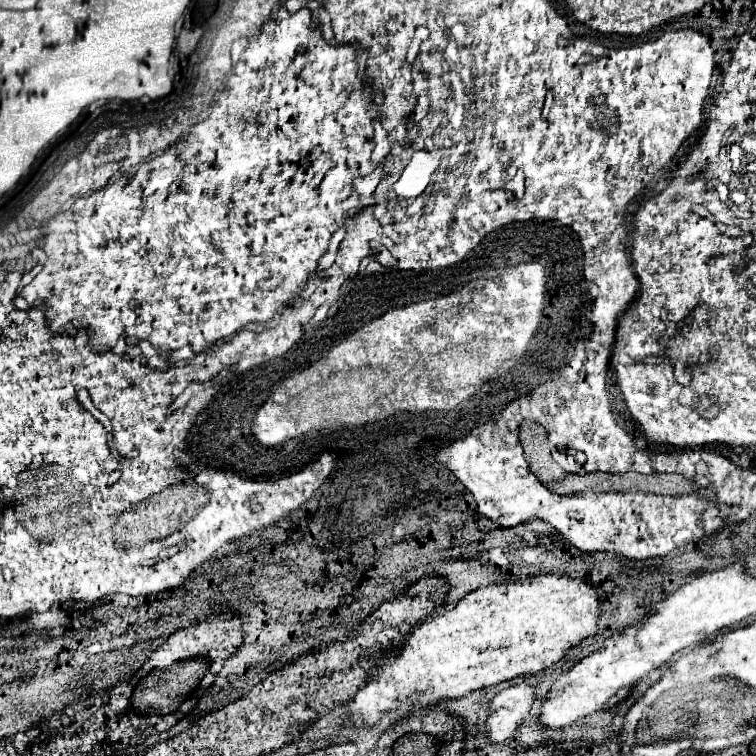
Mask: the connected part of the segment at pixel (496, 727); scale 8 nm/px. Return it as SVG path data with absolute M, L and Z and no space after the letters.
M512 684L508 686L506 690L502 690L500 694L494 696L494 700L490 702L490 716L486 720L486 738L492 740L492 744L502 744L504 740L508 740L516 730L518 726L530 716L530 708L536 700L538 692L536 692L536 686L534 684Z

